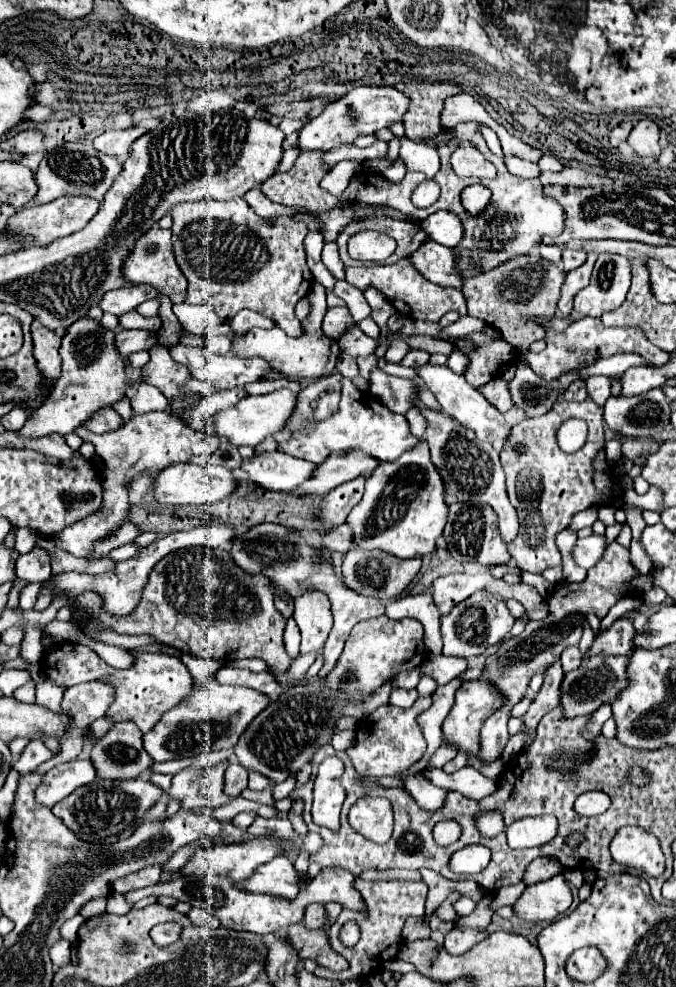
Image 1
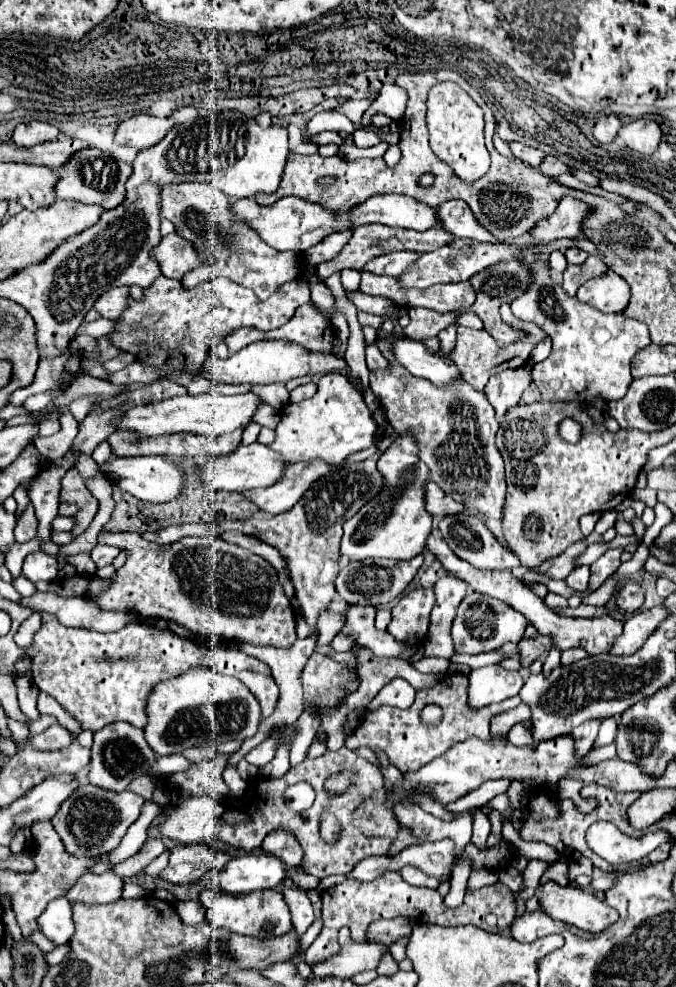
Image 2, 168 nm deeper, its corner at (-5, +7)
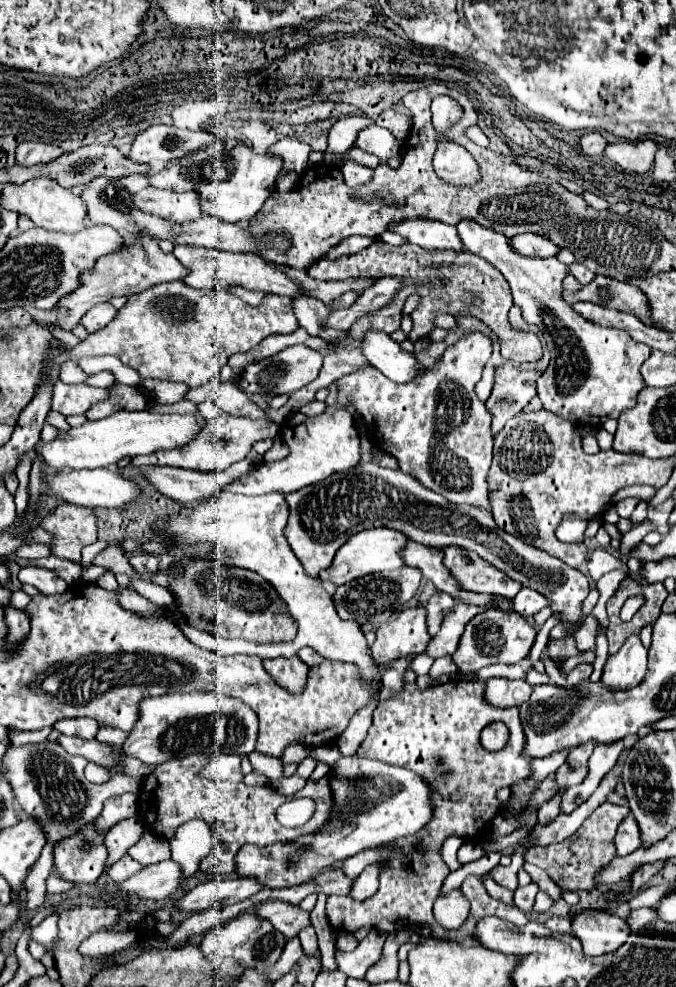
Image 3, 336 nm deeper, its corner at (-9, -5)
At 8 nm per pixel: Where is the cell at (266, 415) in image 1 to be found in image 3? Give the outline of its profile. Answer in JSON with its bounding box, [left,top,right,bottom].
[35,410,205,472]

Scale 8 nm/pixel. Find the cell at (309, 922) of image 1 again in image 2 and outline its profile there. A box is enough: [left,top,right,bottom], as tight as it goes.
[285,888,313,934]

